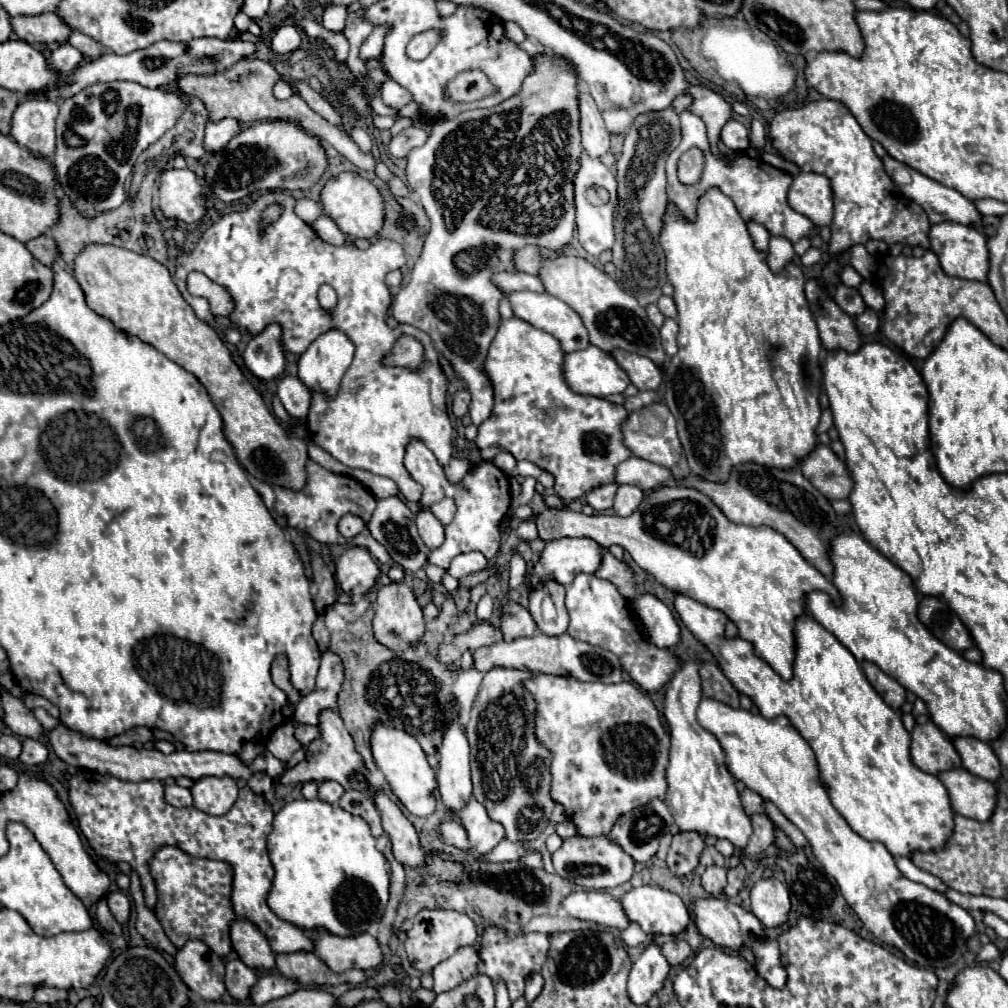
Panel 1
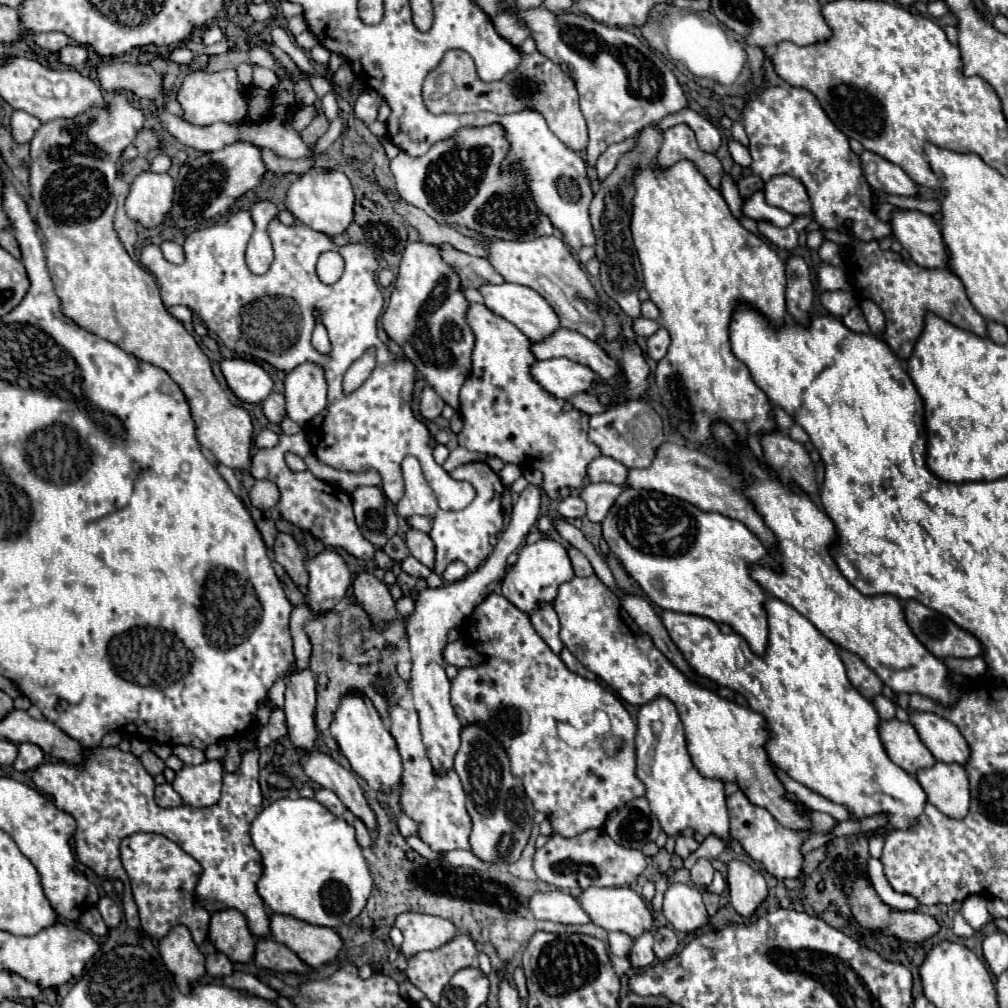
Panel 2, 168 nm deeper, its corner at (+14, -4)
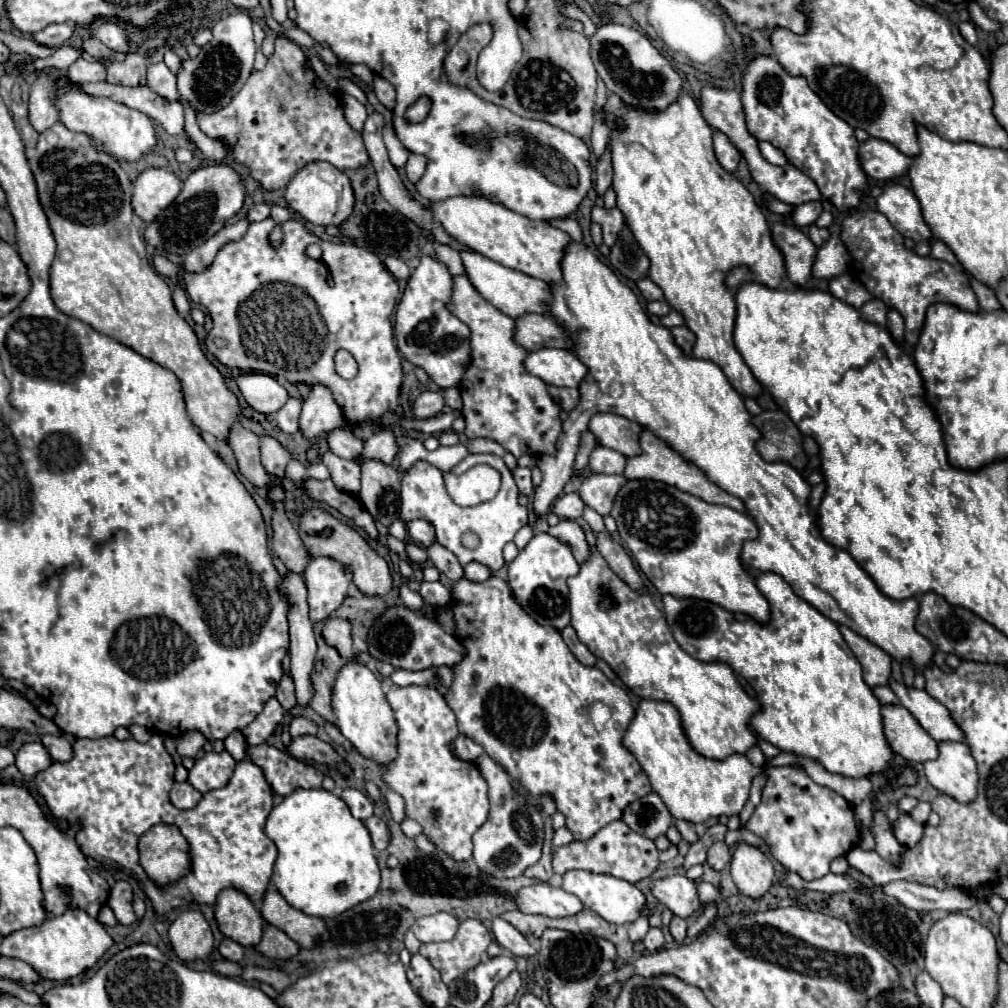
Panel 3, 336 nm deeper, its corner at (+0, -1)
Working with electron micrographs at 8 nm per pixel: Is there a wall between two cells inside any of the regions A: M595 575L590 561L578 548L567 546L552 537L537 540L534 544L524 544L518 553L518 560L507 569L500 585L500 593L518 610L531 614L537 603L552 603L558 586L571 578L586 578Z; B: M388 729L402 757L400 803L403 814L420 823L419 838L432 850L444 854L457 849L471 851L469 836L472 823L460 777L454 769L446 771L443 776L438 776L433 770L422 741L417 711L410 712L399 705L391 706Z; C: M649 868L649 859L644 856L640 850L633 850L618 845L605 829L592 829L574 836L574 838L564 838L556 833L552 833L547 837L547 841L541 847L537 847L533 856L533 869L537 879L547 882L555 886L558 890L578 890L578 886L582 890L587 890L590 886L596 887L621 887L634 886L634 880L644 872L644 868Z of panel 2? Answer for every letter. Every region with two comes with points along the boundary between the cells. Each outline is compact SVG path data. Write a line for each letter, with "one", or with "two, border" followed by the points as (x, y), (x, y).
A: two, border (568, 546), (567, 554), (575, 576)
B: one
C: one

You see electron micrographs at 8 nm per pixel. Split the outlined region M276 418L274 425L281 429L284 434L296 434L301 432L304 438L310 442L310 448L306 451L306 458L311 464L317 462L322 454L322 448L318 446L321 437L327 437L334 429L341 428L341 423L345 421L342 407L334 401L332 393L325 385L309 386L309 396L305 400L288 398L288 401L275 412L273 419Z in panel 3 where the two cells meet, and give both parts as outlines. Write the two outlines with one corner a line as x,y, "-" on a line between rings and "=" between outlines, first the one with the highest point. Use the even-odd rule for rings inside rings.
325,385
309,386
309,396
302,402
299,432
310,442
306,458
314,464
323,450
318,446
318,440
341,428
341,423
345,421
344,412
=
288,398
288,401
275,412
273,419
276,418
274,425
281,429
284,434
296,434
299,432
299,417
303,402
299,399

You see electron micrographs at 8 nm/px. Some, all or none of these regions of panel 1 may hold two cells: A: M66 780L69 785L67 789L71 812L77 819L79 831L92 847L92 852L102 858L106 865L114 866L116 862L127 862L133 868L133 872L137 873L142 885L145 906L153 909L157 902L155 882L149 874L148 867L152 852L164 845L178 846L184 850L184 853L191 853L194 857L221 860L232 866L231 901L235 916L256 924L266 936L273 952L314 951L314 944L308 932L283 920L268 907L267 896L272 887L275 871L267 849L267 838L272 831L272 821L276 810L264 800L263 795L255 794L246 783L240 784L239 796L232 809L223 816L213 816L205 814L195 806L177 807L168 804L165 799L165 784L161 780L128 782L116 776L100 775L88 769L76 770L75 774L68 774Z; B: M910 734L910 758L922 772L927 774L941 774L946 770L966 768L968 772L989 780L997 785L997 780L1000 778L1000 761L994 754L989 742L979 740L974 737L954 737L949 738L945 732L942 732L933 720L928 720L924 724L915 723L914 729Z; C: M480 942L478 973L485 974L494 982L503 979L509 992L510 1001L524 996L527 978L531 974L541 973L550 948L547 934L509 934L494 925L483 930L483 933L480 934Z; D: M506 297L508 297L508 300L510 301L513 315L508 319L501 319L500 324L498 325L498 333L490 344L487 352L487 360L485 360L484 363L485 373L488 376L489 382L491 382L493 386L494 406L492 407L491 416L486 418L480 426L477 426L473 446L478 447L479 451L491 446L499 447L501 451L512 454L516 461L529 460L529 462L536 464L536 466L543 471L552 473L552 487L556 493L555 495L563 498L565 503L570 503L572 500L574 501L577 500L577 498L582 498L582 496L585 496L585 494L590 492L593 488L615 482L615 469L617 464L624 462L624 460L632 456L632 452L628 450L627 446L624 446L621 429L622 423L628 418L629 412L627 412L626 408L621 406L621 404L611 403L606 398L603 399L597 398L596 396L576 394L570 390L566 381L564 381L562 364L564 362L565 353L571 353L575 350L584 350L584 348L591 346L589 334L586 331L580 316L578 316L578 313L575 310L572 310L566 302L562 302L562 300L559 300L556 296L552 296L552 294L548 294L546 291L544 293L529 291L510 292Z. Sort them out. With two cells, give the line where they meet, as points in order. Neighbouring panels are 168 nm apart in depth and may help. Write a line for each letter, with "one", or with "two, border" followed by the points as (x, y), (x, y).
A: one
B: two, border (951, 739), (951, 743), (963, 766)
C: one
D: two, border (512, 315), (516, 315), (539, 329), (547, 331), (565, 352)

